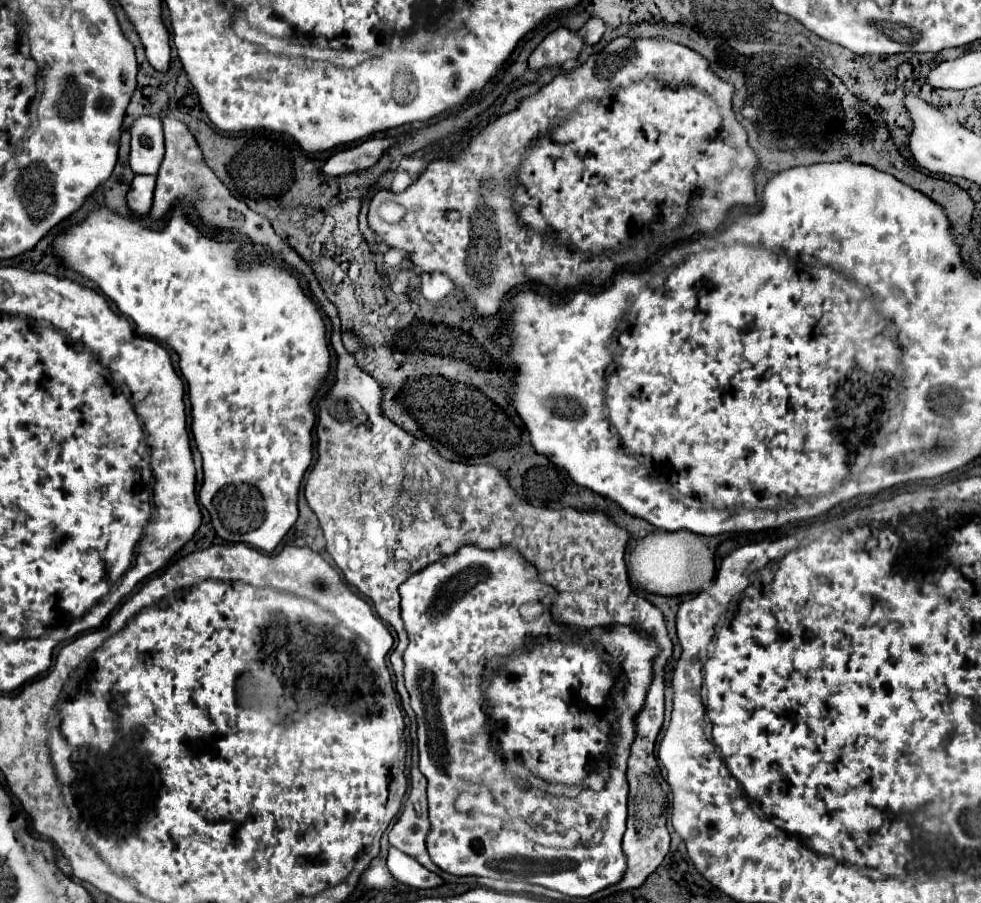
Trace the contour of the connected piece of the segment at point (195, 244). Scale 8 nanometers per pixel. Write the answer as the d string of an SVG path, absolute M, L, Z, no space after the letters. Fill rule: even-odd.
M102 207L102 209L96 209L94 213L90 213L84 223L68 229L66 233L62 233L54 239L54 249L64 259L64 263L70 269L82 273L84 277L96 281L98 287L104 291L104 295L118 305L118 311L138 325L140 335L150 335L158 341L164 341L166 345L170 345L178 353L180 371L188 383L188 397L190 397L190 405L192 405L192 411L190 411L192 413L192 435L198 445L198 451L202 453L202 463L204 463L204 483L198 493L198 499L212 513L212 525L224 541L230 541L230 543L242 541L254 549L270 553L270 551L274 551L274 547L282 541L282 537L288 533L288 529L298 519L298 489L300 489L300 481L302 481L306 469L310 467L312 427L316 421L310 401L314 399L324 377L328 375L330 351L328 351L328 343L326 343L323 315L318 309L317 302L304 295L298 279L290 273L289 269L278 263L273 256L268 256L264 261L258 263L249 263L238 258L239 248L240 243L237 240L222 241L204 237L194 225L186 223L186 217L182 215L180 209L176 209L172 213L172 217L168 219L168 223L164 227L148 229L148 227L140 225L138 219L132 221L132 219L118 217ZM248 495L254 495L256 501L260 501L262 507L258 509L258 505L256 505L256 511L262 511L262 521L260 519L254 521L254 519L246 517L246 511L248 511L246 497Z

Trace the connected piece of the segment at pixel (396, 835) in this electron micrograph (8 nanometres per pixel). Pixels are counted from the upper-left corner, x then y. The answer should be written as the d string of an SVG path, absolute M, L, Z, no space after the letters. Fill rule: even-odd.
M414 775L410 783L410 797L404 805L402 815L394 823L388 833L390 845L404 851L406 855L414 857L426 869L442 875L444 871L436 867L426 851L426 835L430 833L428 821L428 801L426 801L426 779L422 775Z

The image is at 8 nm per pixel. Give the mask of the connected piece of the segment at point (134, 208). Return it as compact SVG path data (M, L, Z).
M136 175L132 181L132 187L128 191L128 209L136 217L146 217L152 207L152 193L154 193L154 181L156 177L150 175Z

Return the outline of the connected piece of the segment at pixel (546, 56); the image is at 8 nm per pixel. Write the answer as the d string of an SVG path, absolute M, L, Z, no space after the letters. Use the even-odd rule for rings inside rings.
M556 29L532 51L528 59L528 67L532 71L544 69L544 67L560 67L566 61L576 59L582 45L584 45L582 39L572 31Z

